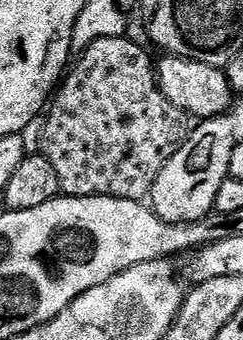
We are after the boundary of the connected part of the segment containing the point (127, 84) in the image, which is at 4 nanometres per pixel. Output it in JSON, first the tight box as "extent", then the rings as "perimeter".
{"extent":[38,38,181,200],"perimeter":[[[92,38],[92,43],[80,53],[79,60],[76,63],[74,60],[70,64],[69,70],[58,84],[57,90],[42,116],[42,119],[44,118],[43,128],[39,131],[38,150],[47,158],[49,165],[53,165],[53,169],[57,169],[59,189],[63,195],[104,195],[105,197],[117,197],[118,199],[142,200],[148,194],[157,168],[162,164],[168,152],[180,142],[179,119],[181,119],[181,112],[172,105],[169,97],[165,97],[165,93],[161,93],[157,82],[157,73],[153,68],[153,59],[151,63],[150,57],[129,38]]]}

